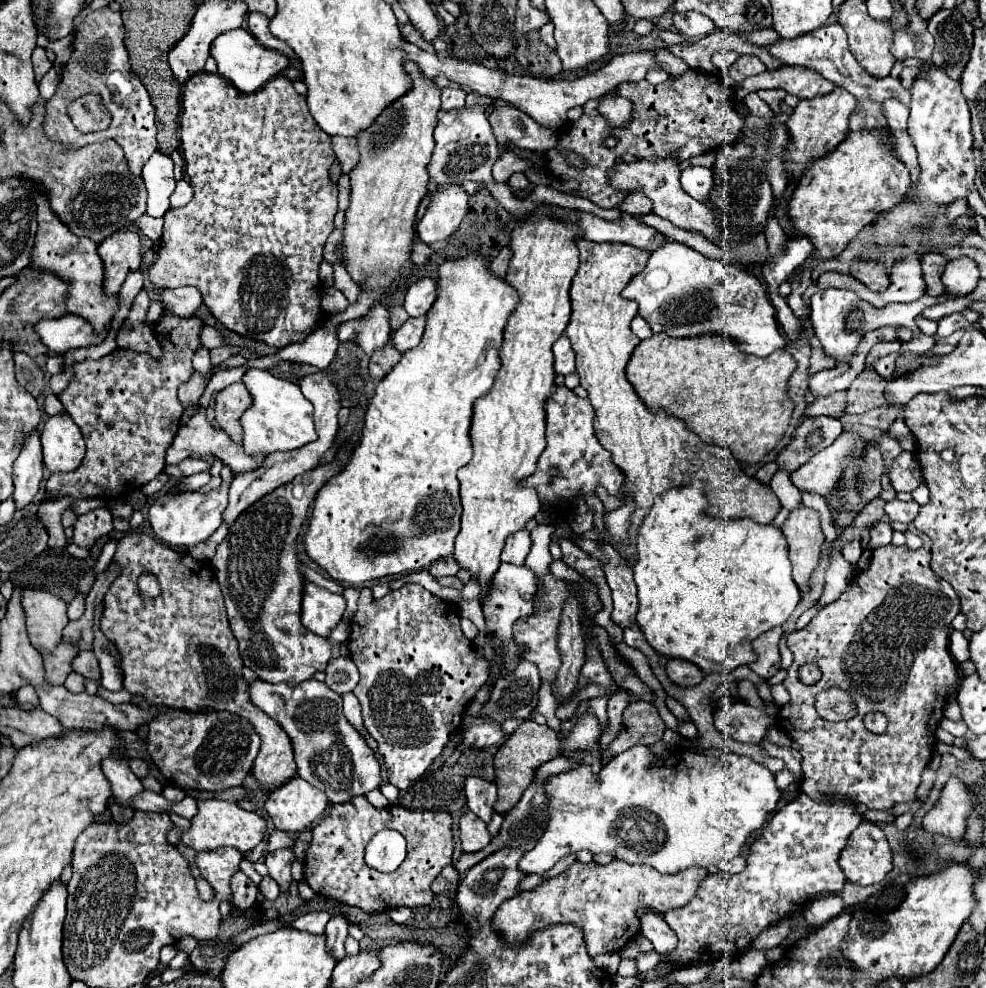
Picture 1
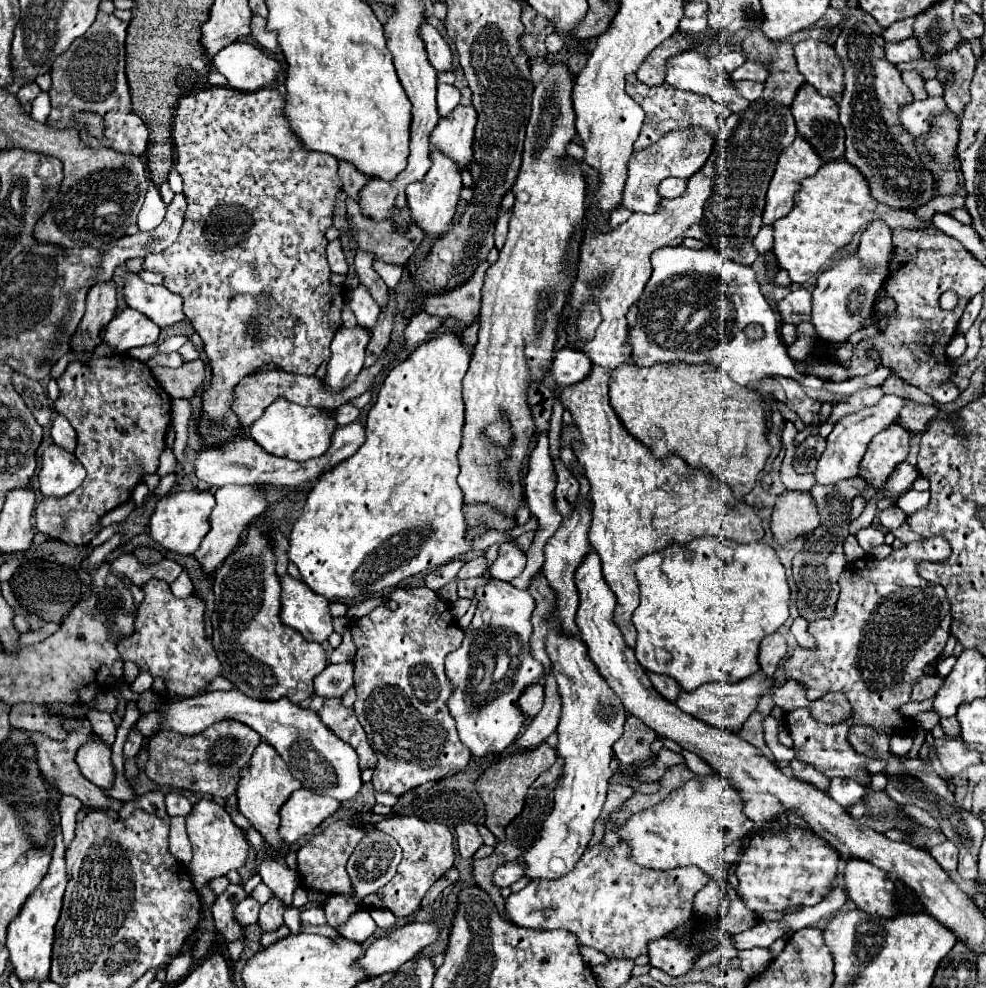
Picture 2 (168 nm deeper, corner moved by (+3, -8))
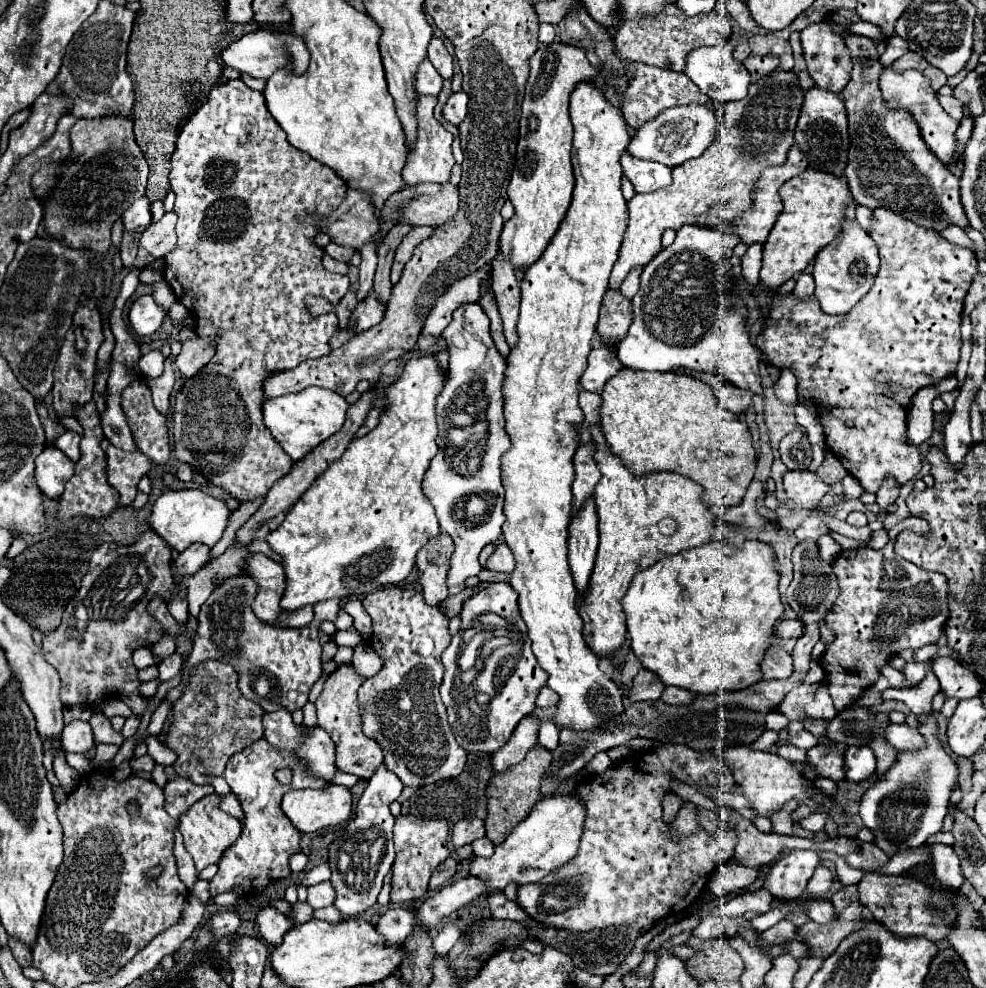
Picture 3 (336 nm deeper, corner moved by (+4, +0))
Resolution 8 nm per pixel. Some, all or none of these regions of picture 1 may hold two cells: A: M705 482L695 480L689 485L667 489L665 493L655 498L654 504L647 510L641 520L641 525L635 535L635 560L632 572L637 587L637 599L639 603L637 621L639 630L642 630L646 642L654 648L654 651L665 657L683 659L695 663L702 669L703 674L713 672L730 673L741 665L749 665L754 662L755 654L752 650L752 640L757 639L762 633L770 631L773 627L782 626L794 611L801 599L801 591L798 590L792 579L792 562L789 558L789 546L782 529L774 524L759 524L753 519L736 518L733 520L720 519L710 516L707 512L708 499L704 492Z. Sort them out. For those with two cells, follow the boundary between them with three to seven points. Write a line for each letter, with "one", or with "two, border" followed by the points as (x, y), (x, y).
A: one

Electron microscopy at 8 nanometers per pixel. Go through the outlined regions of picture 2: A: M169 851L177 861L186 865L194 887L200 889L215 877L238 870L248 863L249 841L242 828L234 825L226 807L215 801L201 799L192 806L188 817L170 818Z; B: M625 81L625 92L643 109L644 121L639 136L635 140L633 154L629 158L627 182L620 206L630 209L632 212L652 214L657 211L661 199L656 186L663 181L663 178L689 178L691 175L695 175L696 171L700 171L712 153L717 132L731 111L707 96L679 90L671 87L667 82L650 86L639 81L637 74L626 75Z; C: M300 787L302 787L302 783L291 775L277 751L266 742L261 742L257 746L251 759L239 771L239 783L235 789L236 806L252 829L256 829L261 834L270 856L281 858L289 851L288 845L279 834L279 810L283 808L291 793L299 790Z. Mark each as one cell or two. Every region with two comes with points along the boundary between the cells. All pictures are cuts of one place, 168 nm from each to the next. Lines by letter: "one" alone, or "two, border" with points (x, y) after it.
A: two, border (186, 818), (185, 830), (191, 849), (191, 858), (187, 866)
B: two, border (713, 138), (704, 128), (699, 126), (679, 127), (669, 130), (647, 146), (634, 150)
C: one

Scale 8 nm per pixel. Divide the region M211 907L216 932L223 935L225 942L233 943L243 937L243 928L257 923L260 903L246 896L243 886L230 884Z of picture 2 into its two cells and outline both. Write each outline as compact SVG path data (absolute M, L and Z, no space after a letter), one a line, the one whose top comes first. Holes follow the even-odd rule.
M230 884L227 891L222 893L211 907L216 932L223 935L225 942L233 943L243 937L243 929L236 923L233 911L243 898L246 892L240 884Z
M246 896L246 898L243 898L243 901L240 901L235 907L233 917L241 928L246 928L257 923L260 909L261 905L256 899L251 896Z

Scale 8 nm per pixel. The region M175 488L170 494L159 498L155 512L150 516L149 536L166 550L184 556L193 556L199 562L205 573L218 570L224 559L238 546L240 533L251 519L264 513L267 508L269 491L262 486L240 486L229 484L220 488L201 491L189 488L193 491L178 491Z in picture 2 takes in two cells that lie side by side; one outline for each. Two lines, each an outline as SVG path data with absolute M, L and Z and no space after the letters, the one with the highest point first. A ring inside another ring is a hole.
M229 484L220 488L212 489L214 508L210 516L211 529L201 540L199 549L193 553L196 561L205 573L218 570L224 559L238 546L240 533L251 519L264 513L267 508L269 491L262 486L240 486Z
M175 488L170 494L159 498L155 512L150 516L149 536L166 550L184 556L191 556L197 549L201 540L205 538L211 529L210 516L214 508L212 489L201 491L189 488L193 491L178 491Z

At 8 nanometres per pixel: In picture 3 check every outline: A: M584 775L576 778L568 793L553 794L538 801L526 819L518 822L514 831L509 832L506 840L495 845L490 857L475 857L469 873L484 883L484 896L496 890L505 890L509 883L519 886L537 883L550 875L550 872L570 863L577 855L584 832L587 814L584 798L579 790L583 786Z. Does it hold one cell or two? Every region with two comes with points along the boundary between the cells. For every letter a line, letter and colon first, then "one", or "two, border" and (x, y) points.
A: one

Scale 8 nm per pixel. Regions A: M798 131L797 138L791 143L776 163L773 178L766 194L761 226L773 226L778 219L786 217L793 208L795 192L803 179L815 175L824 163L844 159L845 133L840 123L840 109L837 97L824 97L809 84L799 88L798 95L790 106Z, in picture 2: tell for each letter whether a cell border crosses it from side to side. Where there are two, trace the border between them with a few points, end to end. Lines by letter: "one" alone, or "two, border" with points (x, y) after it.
A: two, border (798, 136), (810, 146), (822, 163)

